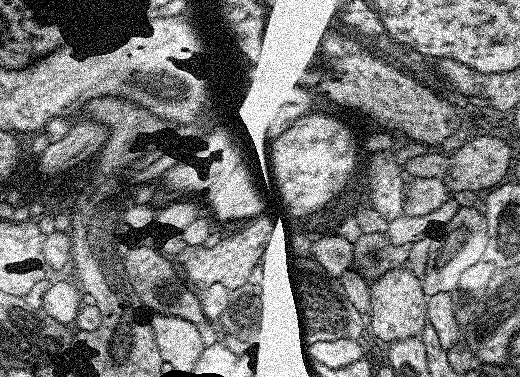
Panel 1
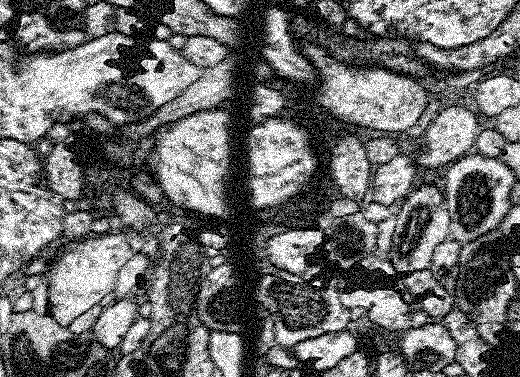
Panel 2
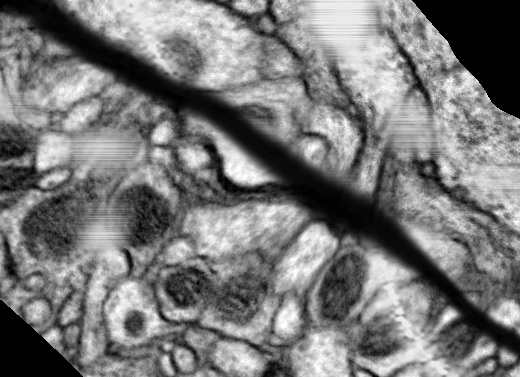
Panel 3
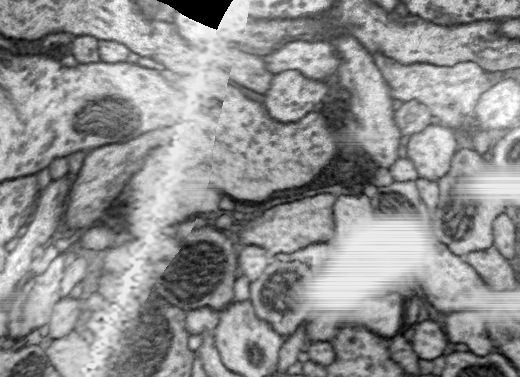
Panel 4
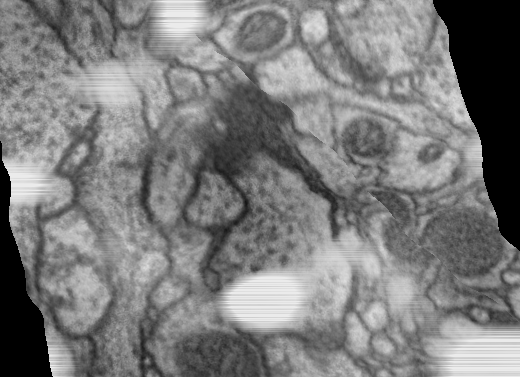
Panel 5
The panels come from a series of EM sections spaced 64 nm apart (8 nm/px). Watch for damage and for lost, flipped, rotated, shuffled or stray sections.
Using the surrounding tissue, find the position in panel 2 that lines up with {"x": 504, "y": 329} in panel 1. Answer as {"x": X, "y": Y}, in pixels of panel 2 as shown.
{"x": 496, "y": 299}

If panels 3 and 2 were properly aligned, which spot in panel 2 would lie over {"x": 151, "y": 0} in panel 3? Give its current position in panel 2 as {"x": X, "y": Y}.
{"x": 58, "y": 66}

